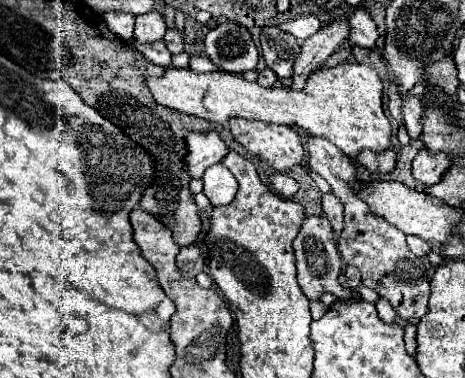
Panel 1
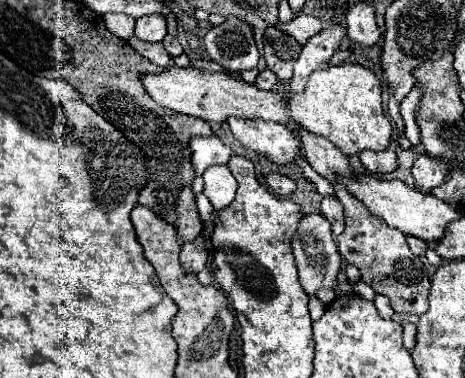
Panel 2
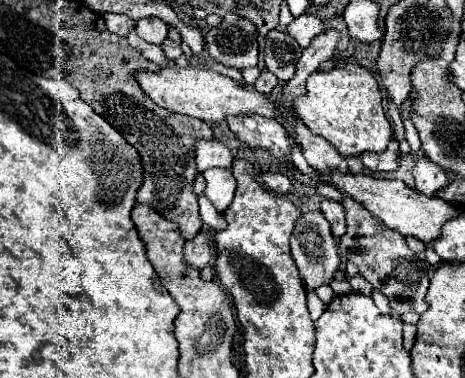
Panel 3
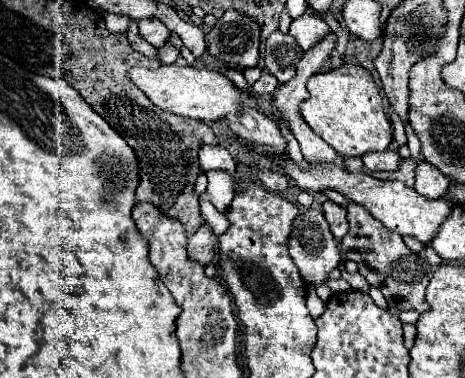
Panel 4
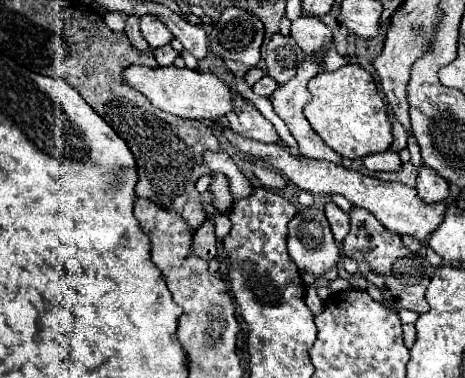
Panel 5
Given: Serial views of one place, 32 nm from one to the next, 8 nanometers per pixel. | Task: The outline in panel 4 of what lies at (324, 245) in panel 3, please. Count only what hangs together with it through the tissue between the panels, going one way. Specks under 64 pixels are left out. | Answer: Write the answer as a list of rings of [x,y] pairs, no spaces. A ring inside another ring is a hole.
[[[308,210],[308,212],[302,212],[296,216],[288,246],[290,246],[290,256],[292,256],[294,264],[298,266],[304,282],[310,288],[324,284],[330,278],[330,272],[334,268],[338,268],[338,264],[340,264],[340,250],[338,250],[338,244],[330,232],[330,226],[328,226],[322,210]]]

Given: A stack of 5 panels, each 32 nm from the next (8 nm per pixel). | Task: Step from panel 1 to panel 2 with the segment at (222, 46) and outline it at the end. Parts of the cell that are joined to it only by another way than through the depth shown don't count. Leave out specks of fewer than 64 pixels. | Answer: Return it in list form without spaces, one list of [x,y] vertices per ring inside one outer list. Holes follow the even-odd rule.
[[[230,16],[224,24],[214,26],[204,36],[206,52],[228,72],[244,72],[256,68],[258,48],[252,36],[254,34],[248,24]]]

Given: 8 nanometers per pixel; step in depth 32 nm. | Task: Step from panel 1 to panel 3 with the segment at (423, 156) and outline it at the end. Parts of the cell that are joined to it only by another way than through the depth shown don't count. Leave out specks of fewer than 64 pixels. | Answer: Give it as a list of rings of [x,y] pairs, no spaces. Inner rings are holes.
[[[426,156],[416,160],[412,174],[416,178],[416,190],[426,196],[434,196],[436,190],[448,184],[448,174],[444,172],[444,168],[440,168],[436,162],[428,160]]]

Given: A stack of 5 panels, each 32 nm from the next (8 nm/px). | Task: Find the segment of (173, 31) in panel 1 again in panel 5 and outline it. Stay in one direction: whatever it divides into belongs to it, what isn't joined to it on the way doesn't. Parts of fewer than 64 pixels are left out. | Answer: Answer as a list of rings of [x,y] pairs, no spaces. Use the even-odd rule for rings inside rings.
[[[166,44],[166,46],[158,48],[158,50],[154,52],[154,56],[156,56],[156,62],[158,62],[160,66],[172,66],[174,60],[178,58],[178,52],[176,52],[170,44]]]

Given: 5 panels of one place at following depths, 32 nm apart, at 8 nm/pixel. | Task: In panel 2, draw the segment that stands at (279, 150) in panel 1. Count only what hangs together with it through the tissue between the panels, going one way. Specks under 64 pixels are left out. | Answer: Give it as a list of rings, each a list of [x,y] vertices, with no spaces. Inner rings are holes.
[[[228,118],[228,124],[238,142],[248,150],[266,156],[278,168],[294,164],[296,156],[302,154],[300,138],[284,124],[246,118]]]

